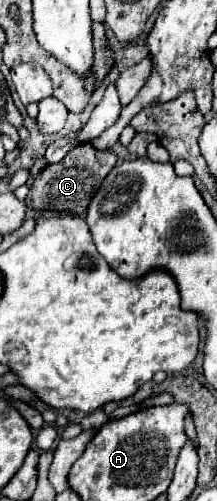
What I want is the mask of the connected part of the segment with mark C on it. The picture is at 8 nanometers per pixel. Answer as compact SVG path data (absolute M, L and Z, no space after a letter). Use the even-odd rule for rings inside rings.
M91 145L75 147L65 155L61 163L47 165L41 171L41 175L33 181L33 187L25 203L29 209L53 209L53 211L63 211L73 215L85 215L89 199L95 195L101 181L115 167L115 163L117 163L117 155L111 151L99 151L93 149Z

